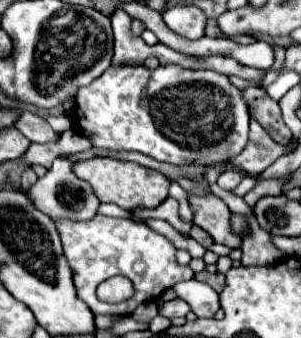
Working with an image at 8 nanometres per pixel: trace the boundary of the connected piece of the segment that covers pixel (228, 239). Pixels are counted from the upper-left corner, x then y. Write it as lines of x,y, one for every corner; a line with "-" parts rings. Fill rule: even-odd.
201,196
189,198
189,204
195,212
195,224
201,226
217,244
225,244
229,248
239,248
241,238
235,236
229,228
229,208
217,196

